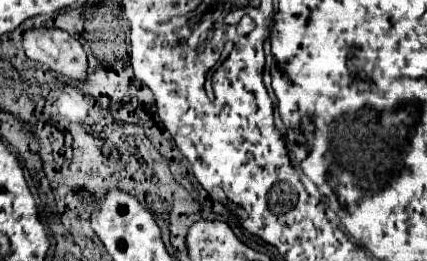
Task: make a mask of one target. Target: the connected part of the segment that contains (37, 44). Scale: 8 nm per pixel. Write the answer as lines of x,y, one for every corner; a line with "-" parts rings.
35,28
25,34
25,54
65,78
87,80
87,54
81,44
57,28

